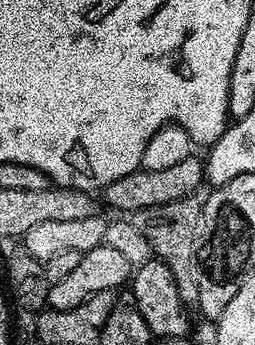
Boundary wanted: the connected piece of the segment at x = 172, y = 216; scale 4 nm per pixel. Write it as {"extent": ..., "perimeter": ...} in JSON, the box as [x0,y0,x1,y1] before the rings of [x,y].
{"extent":[134,197,210,306],"perimeter":[[[183,197],[180,201],[140,209],[134,214],[134,217],[137,222],[142,223],[142,230],[151,245],[151,252],[170,267],[185,306],[195,306],[198,299],[198,279],[200,278],[198,255],[204,244],[208,242],[210,232],[203,204],[192,197]]]}

